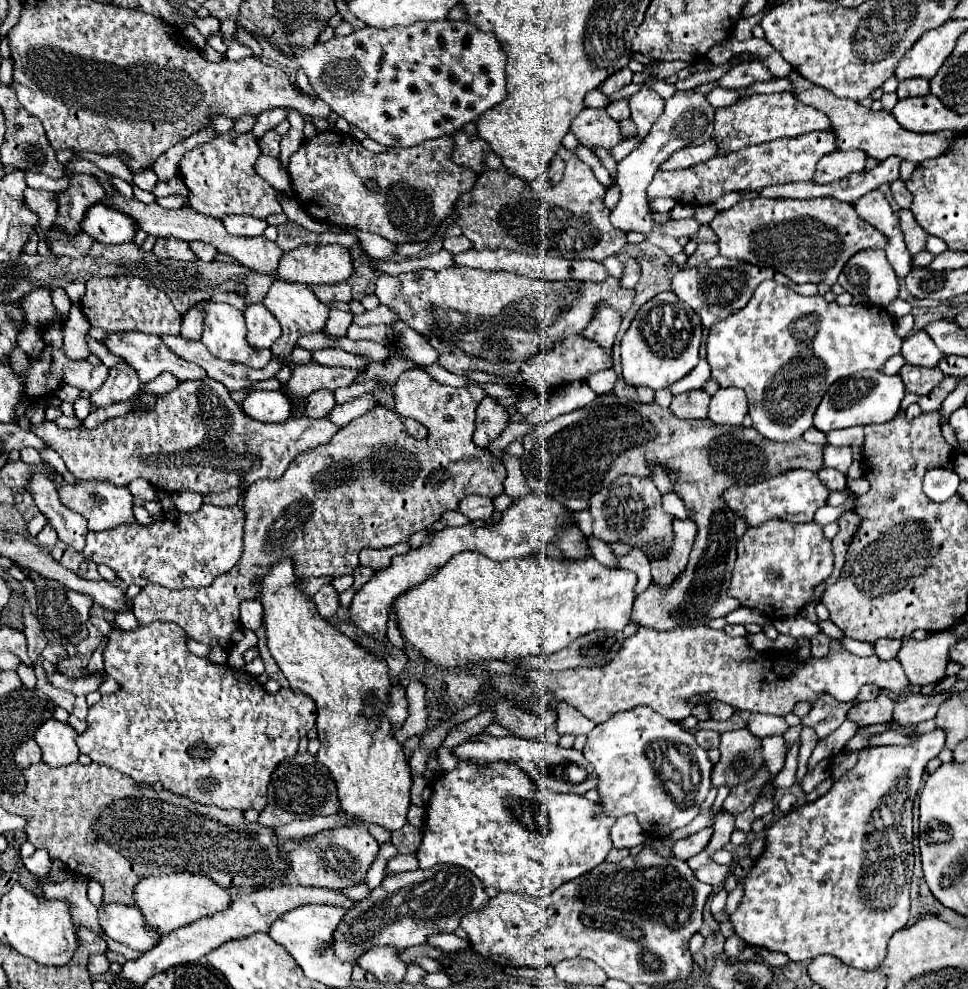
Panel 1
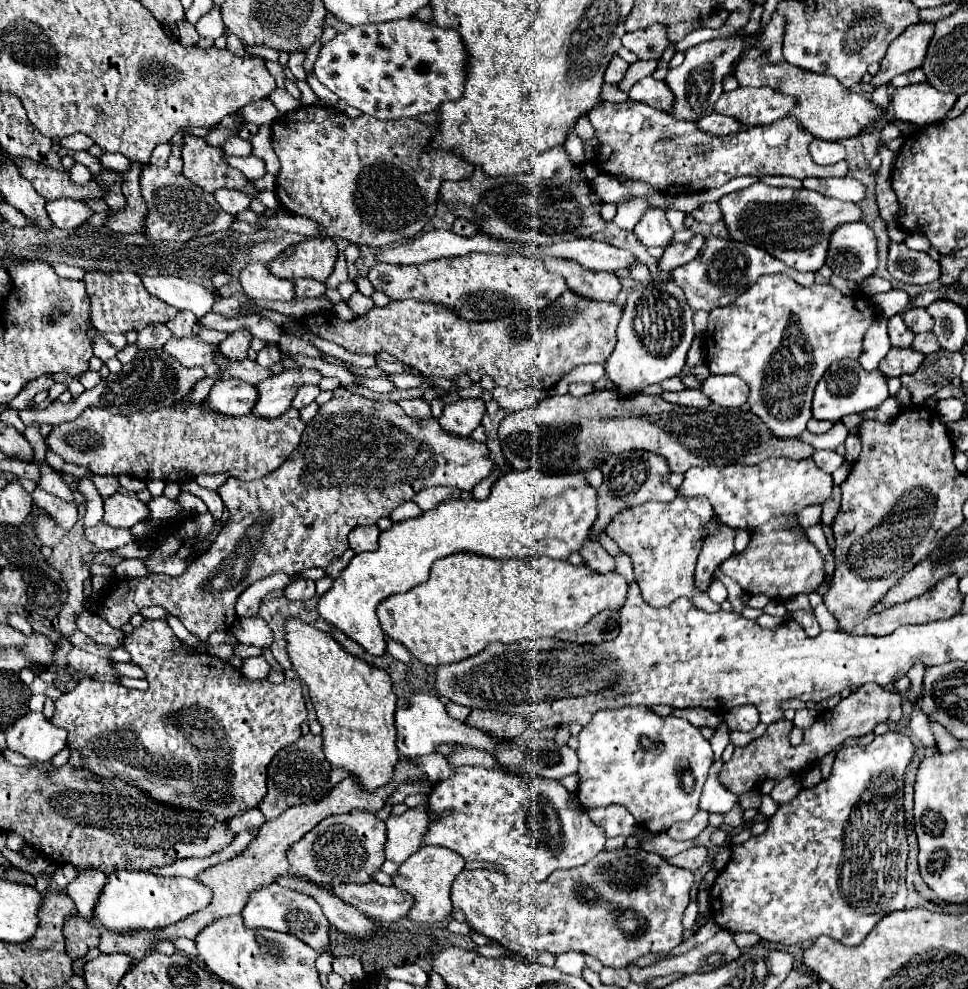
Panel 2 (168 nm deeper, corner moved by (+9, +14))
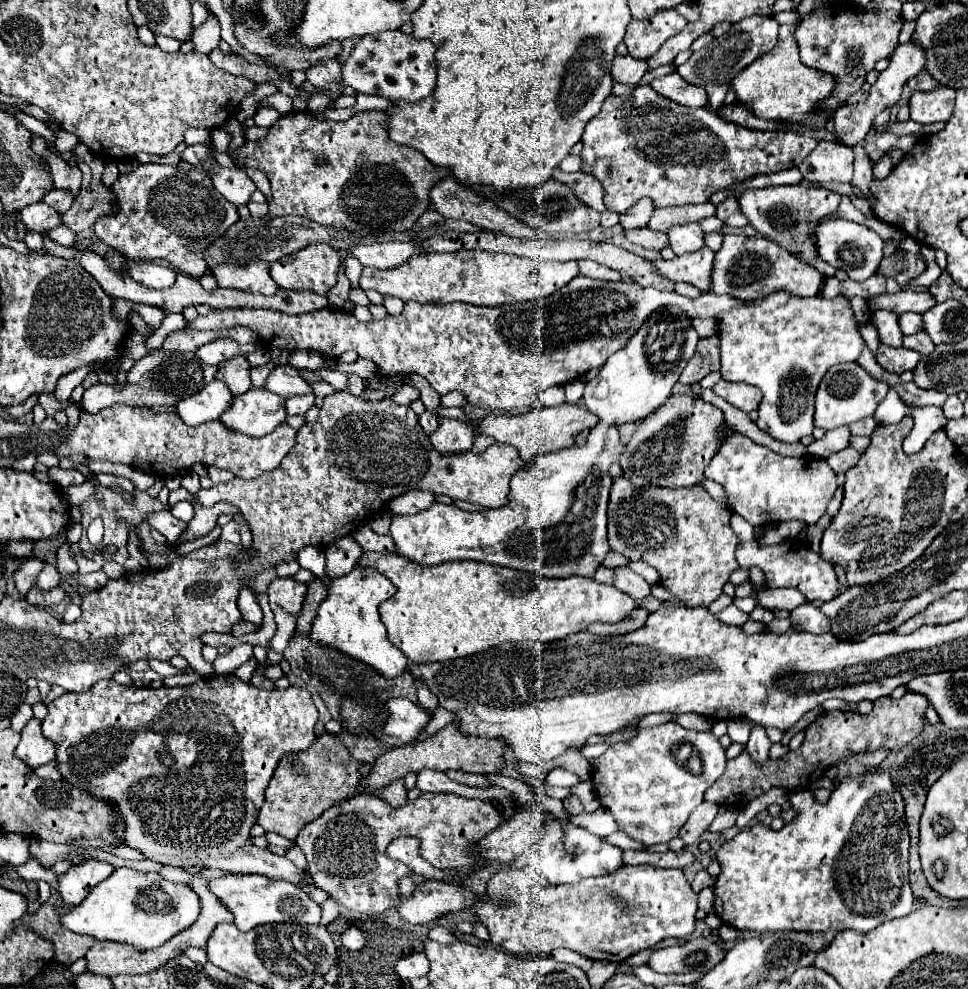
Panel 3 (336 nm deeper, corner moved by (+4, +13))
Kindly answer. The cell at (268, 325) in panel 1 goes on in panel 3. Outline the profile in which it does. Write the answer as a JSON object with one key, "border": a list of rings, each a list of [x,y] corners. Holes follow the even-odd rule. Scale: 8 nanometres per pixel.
{"border":[[[237,355],[233,359],[227,359],[225,363],[219,363],[219,369],[215,373],[217,381],[223,381],[235,391],[235,395],[243,395],[251,389],[251,375],[249,375],[249,361],[245,355]]]}

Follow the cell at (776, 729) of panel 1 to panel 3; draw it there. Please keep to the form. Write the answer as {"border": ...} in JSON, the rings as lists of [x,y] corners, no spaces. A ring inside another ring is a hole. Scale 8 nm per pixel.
{"border":[[[751,723],[751,735],[747,743],[747,751],[751,759],[757,763],[765,763],[765,759],[769,757],[769,749],[771,749],[771,741],[765,733],[765,727],[759,723]]]}

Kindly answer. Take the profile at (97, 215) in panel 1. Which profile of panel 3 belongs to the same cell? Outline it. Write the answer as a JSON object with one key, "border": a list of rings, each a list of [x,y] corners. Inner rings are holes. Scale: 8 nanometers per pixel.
{"border":[[[35,203],[31,207],[21,209],[21,221],[15,223],[17,225],[17,235],[19,239],[25,237],[25,229],[33,229],[33,231],[51,231],[55,227],[59,227],[61,221],[61,213],[57,209],[53,209],[47,203]]]}

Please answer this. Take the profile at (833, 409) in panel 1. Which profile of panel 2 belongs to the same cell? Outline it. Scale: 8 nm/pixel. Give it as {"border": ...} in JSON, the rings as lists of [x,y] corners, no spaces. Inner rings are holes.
{"border":[[[840,360],[840,362],[834,362],[826,370],[822,380],[818,382],[816,392],[814,392],[814,402],[812,402],[812,414],[816,420],[838,422],[842,416],[858,414],[858,412],[864,412],[870,408],[878,408],[888,396],[890,394],[888,394],[886,376],[880,370],[866,372],[858,364],[858,360]]]}

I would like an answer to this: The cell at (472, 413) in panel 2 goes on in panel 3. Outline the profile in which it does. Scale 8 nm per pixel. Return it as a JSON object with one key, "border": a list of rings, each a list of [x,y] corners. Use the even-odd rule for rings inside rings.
{"border":[[[439,419],[439,427],[435,433],[431,433],[431,443],[441,453],[461,453],[469,451],[473,445],[473,439],[477,437],[477,431],[469,425],[461,423],[459,419]]]}

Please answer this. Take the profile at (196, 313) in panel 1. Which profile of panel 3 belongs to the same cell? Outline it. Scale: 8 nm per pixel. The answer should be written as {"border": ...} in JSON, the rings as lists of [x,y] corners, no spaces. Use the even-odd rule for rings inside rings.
{"border":[[[183,329],[183,331],[173,331],[167,335],[163,349],[165,351],[181,351],[189,353],[201,347],[203,343],[213,341],[213,331],[197,331],[197,329]]]}

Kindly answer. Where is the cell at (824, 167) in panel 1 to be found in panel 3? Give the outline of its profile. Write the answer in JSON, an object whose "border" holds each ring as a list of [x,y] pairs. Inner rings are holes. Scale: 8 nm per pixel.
{"border":[[[821,141],[799,167],[807,181],[839,181],[853,177],[853,149],[843,143]]]}

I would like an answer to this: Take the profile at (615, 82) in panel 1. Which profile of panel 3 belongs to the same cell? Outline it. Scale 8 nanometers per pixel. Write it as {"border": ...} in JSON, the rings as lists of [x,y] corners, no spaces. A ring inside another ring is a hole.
{"border":[[[617,55],[613,59],[613,67],[611,67],[611,75],[617,83],[637,83],[643,75],[645,75],[647,67],[645,67],[645,61],[639,61],[639,59],[633,59],[631,55]]]}

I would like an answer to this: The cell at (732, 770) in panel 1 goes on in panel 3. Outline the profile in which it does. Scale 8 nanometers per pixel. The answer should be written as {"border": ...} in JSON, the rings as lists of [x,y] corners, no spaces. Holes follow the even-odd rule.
{"border":[[[676,713],[649,714],[640,720],[637,727],[638,728],[647,728],[647,727],[655,726],[655,725],[660,725],[660,724],[671,721],[675,716],[677,716]]]}

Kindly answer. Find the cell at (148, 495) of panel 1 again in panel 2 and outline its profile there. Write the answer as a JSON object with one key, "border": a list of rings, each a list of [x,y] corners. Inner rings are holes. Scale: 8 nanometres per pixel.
{"border":[[[94,476],[94,486],[96,486],[96,490],[104,496],[104,498],[108,498],[108,496],[112,496],[118,488],[120,488],[120,484],[118,484],[118,480],[116,480],[116,476]]]}

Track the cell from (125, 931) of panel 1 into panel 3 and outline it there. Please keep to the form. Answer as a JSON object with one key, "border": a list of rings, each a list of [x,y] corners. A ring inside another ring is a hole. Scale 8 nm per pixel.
{"border":[[[85,861],[71,867],[65,875],[59,877],[59,891],[63,901],[75,907],[91,893],[91,889],[97,883],[107,879],[113,873],[113,869],[115,867],[111,863],[103,863],[103,861]]]}

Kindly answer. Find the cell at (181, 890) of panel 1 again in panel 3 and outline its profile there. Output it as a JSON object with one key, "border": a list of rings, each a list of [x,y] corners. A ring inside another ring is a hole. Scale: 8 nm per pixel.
{"border":[[[119,867],[99,883],[87,899],[61,915],[61,925],[73,933],[91,935],[99,941],[121,941],[141,951],[161,947],[179,931],[191,927],[201,913],[199,895],[185,883],[173,883],[159,873],[141,873]]]}

